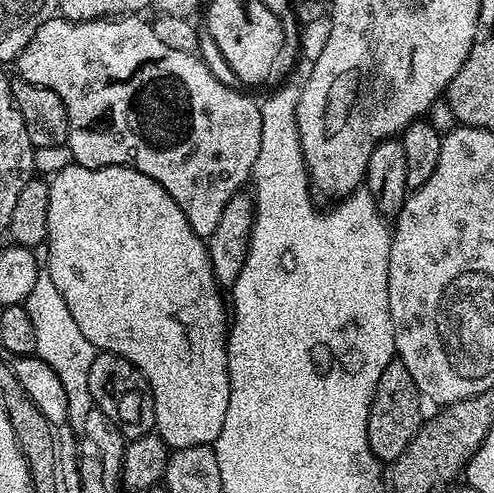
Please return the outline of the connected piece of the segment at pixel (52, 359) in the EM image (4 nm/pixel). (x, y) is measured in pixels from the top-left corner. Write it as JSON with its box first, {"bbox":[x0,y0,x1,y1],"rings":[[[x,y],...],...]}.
{"bbox":[24,270,97,430],"rings":[[[47,270],[37,275],[37,281],[24,299],[24,309],[30,314],[30,322],[34,322],[34,338],[36,339],[35,355],[44,360],[58,376],[66,392],[66,406],[69,407],[69,422],[76,430],[83,429],[86,414],[94,407],[90,398],[90,366],[94,363],[97,348],[78,330],[78,322],[74,322],[74,314],[70,314],[70,306],[66,306],[66,298],[54,286]]]}

